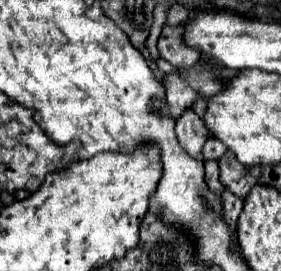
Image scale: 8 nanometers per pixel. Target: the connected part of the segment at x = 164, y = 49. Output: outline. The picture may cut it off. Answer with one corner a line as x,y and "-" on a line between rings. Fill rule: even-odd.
182,24
162,28
162,34
158,38
158,56
170,62
174,68
190,70
200,60
200,52
192,52
180,44
180,28

